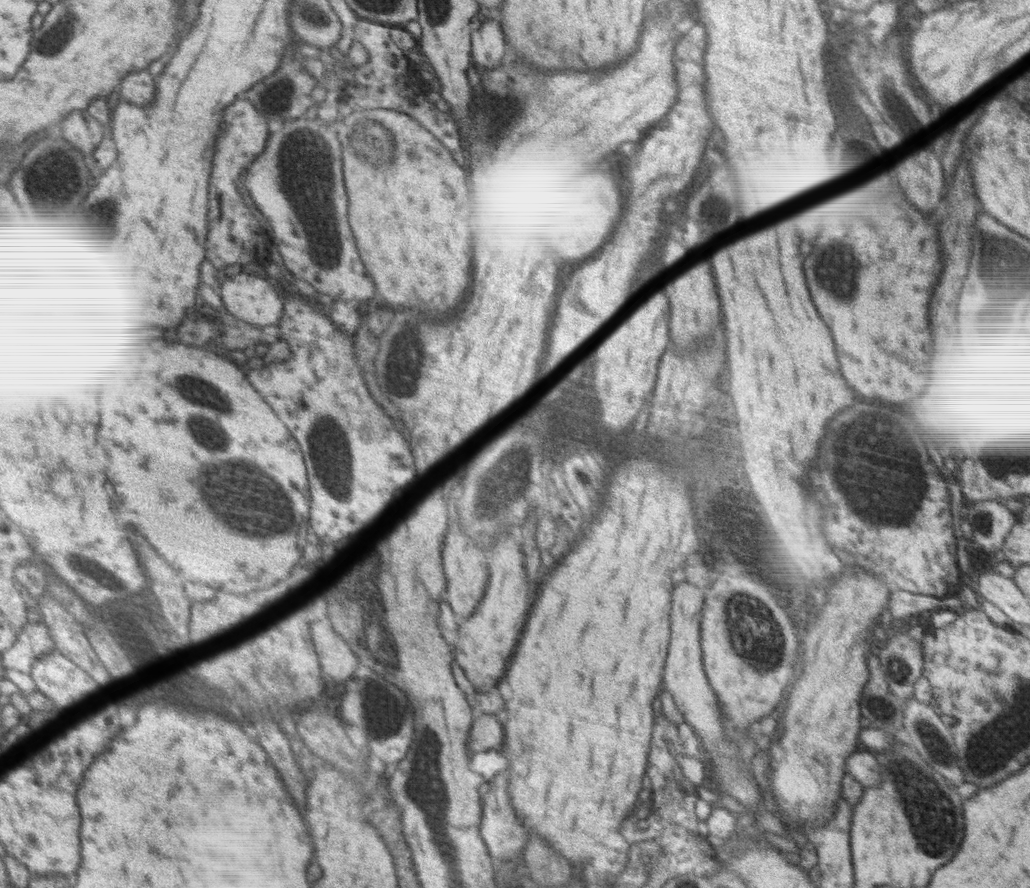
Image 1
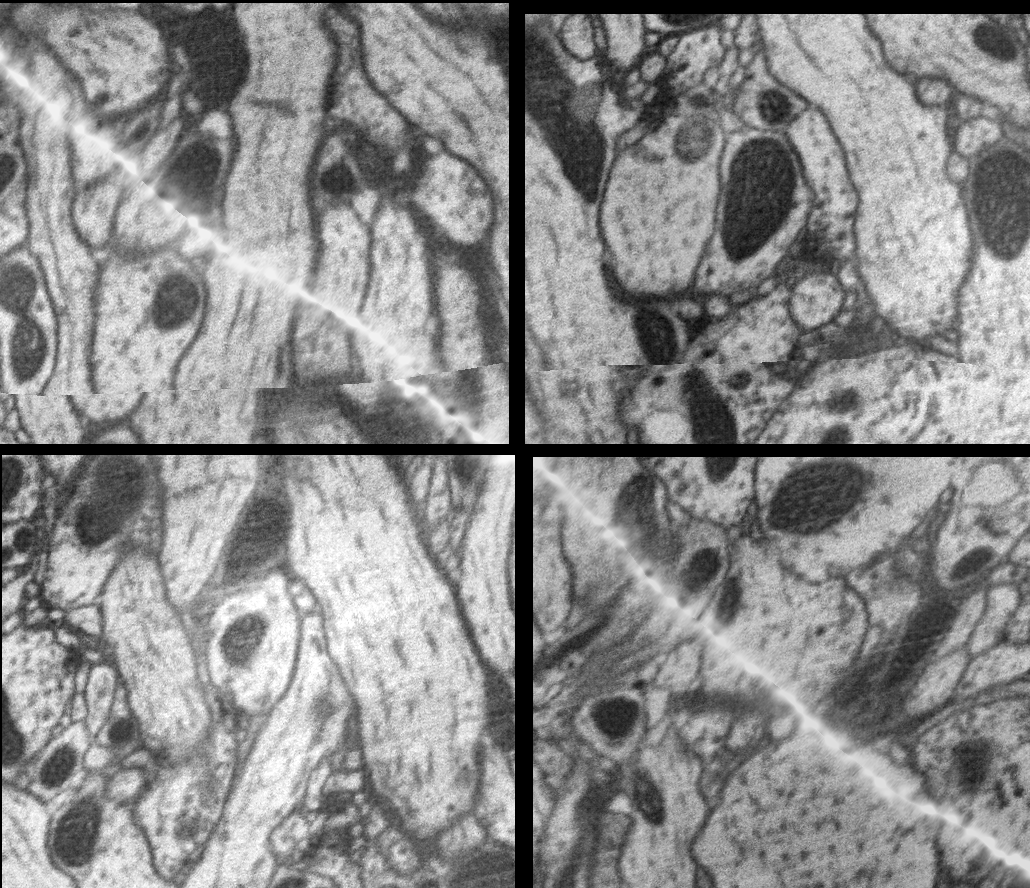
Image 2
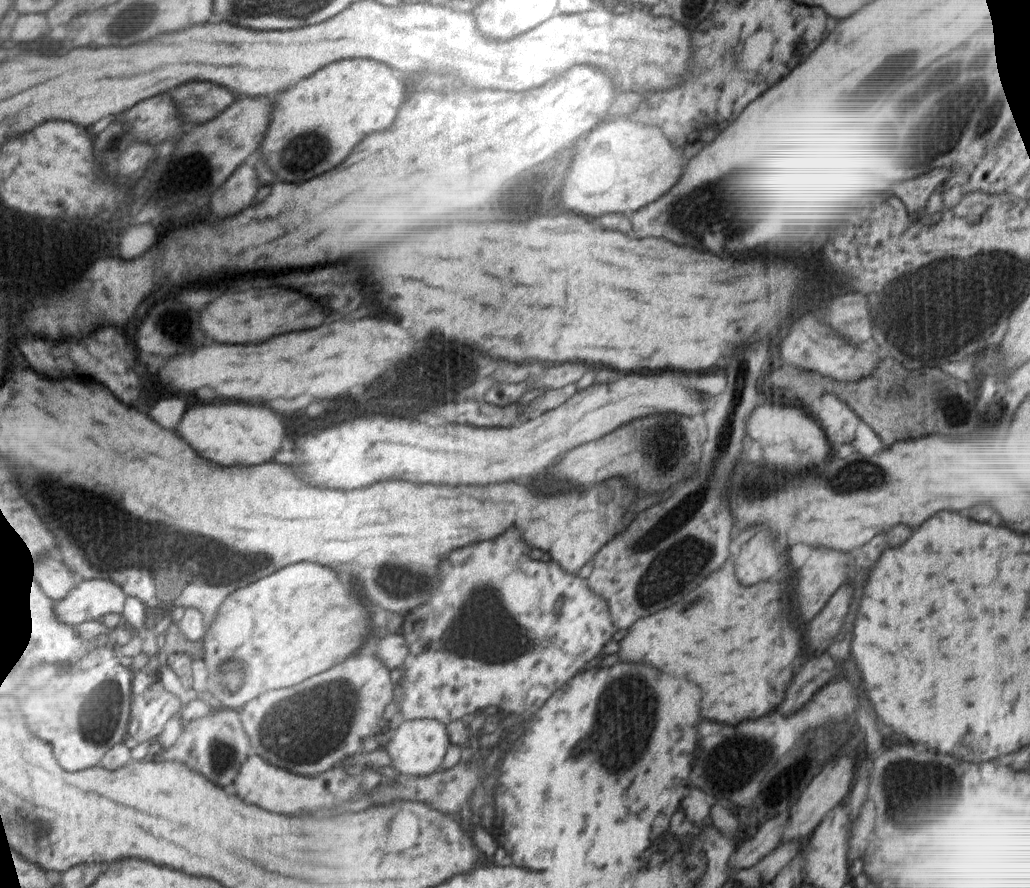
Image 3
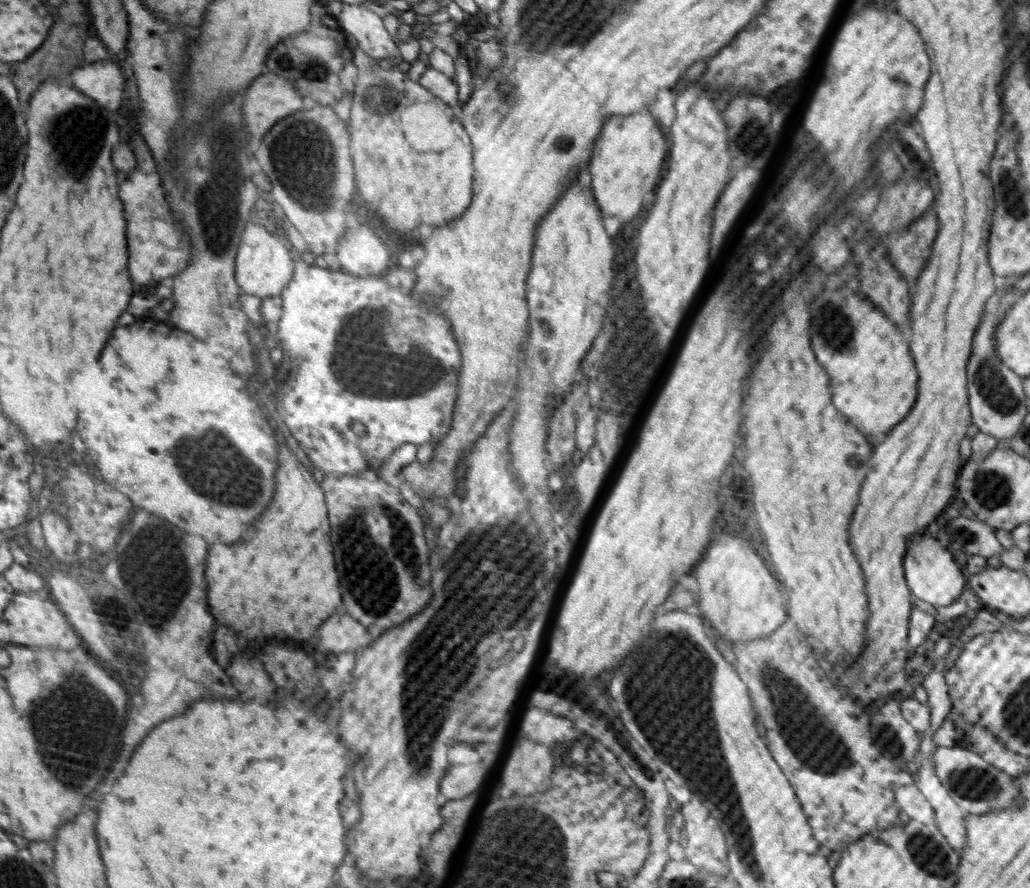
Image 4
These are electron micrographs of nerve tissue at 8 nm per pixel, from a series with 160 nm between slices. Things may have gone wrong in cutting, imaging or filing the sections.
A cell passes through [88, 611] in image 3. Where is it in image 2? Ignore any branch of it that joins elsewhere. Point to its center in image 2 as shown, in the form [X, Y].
[576, 33]

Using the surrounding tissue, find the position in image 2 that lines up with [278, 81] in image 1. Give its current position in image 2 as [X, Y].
[787, 96]

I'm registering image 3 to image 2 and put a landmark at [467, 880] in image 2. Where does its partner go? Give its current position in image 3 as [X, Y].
[924, 302]

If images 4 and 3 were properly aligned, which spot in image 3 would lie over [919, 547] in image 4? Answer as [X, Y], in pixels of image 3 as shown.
[507, 15]

